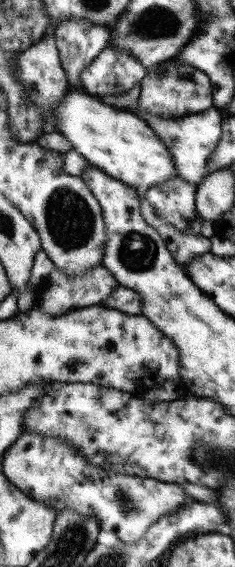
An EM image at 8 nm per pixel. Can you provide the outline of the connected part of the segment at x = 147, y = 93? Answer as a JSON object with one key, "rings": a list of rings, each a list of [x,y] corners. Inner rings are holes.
{"rings":[[[161,61],[146,68],[140,81],[140,92],[137,98],[137,110],[149,112],[160,118],[174,118],[185,114],[196,114],[213,106],[212,87],[207,74],[186,64]]]}

